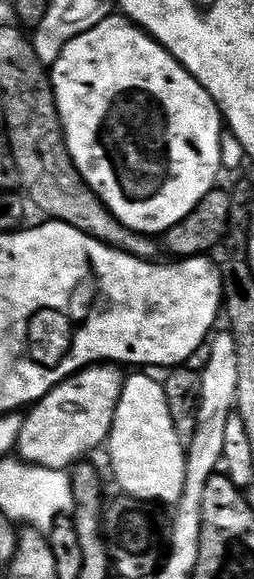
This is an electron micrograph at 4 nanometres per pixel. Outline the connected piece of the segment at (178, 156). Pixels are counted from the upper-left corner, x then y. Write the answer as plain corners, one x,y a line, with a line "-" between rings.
108,17
103,19
103,23
95,23
91,31
83,31
75,39
71,39
71,43
63,47
59,59
51,67
51,80
66,151
75,163
79,175
87,183
87,187
91,187
93,194
105,204
112,217
123,223
123,227
136,233
163,235
171,227
175,227
175,223
187,219
187,215
191,215
191,211
195,211
199,202
218,184
217,176
223,172
220,159
223,118
215,99
211,99
208,91
150,33
144,33
128,17

